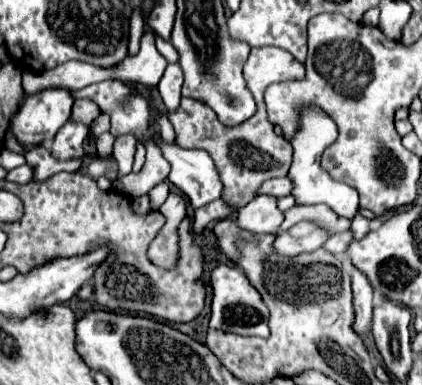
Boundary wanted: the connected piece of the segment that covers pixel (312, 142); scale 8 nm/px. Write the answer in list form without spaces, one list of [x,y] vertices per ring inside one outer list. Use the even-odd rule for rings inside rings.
[[[314,104],[308,106],[300,106],[298,108],[298,126],[294,136],[290,138],[290,144],[294,148],[294,160],[292,160],[292,168],[288,172],[288,178],[294,182],[294,190],[292,194],[296,196],[296,204],[326,204],[330,206],[336,214],[344,216],[344,218],[354,218],[360,204],[358,204],[358,192],[342,182],[334,182],[328,172],[324,172],[320,168],[320,156],[322,152],[336,140],[338,136],[338,128],[336,122],[320,108],[316,108]]]

